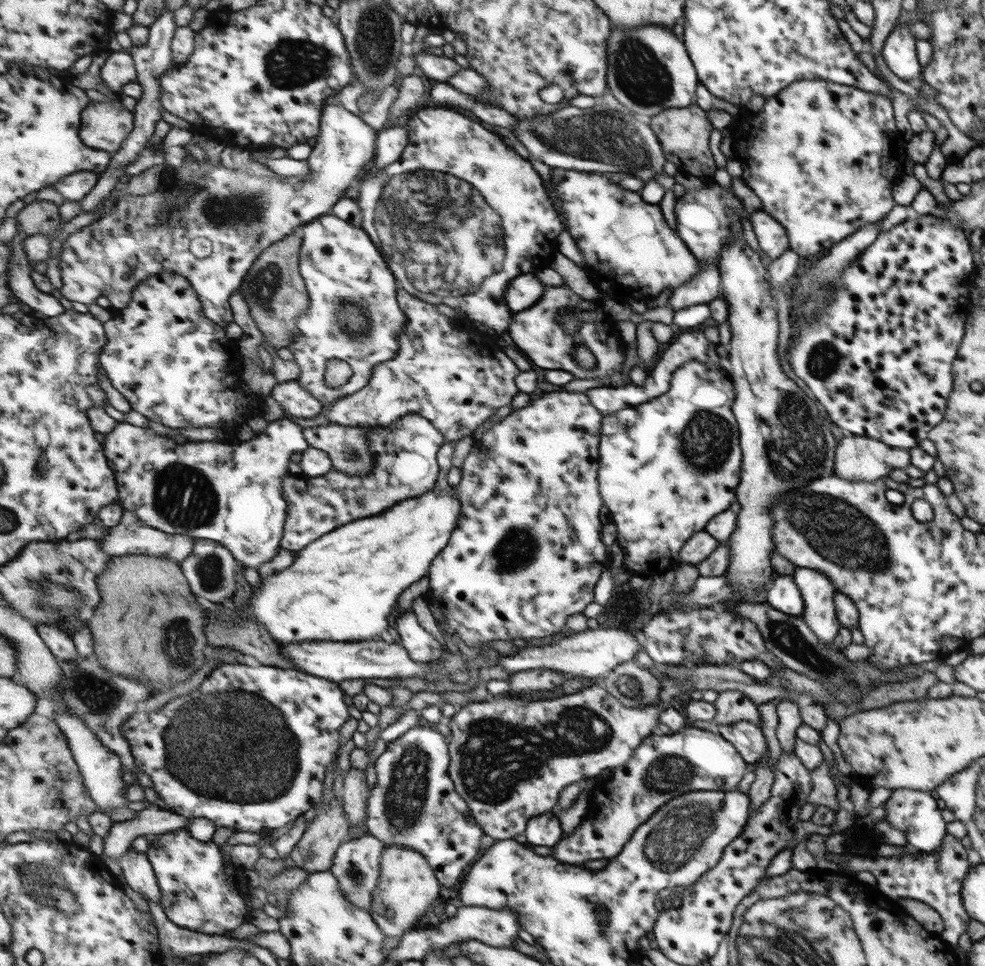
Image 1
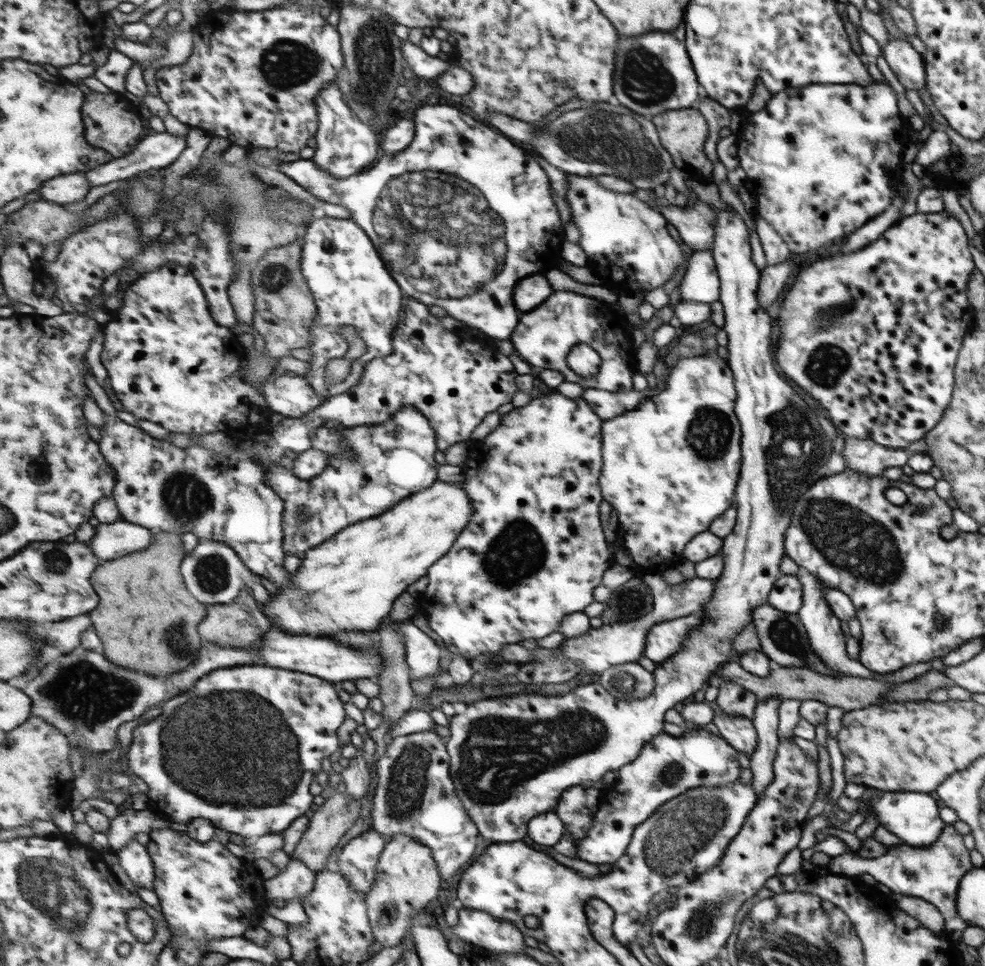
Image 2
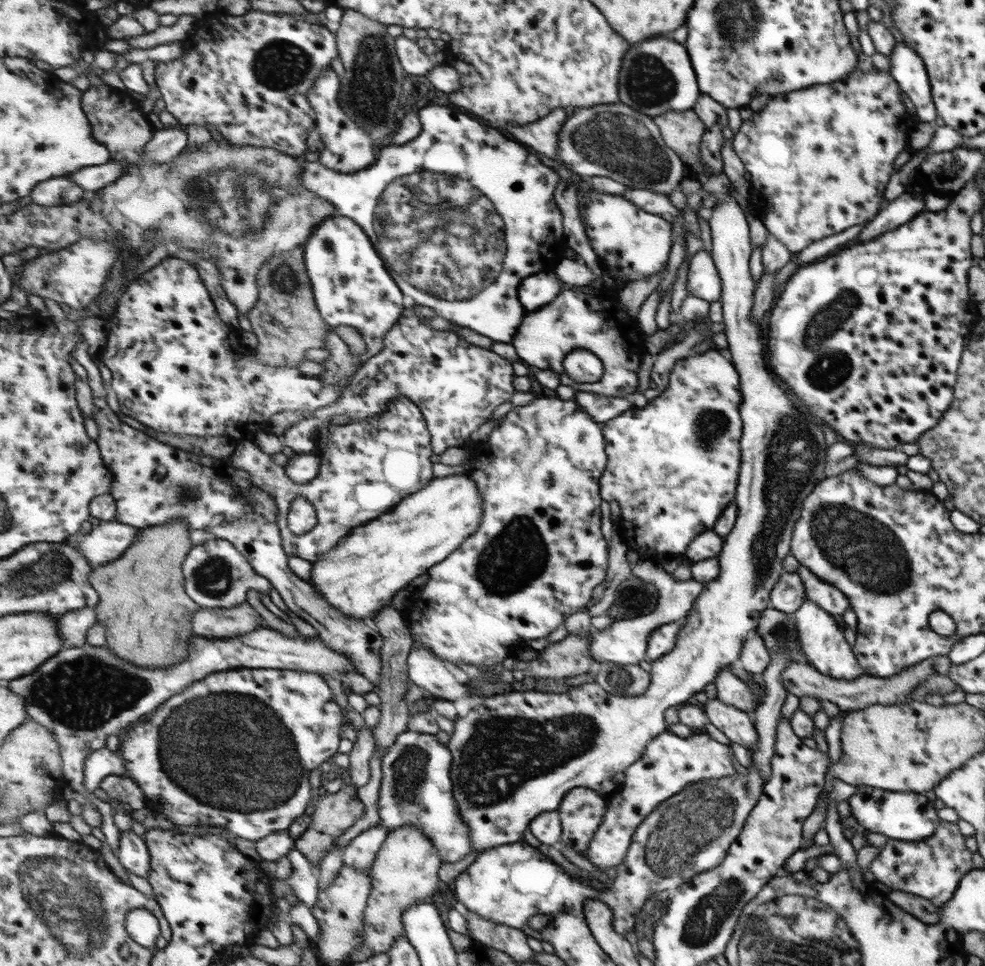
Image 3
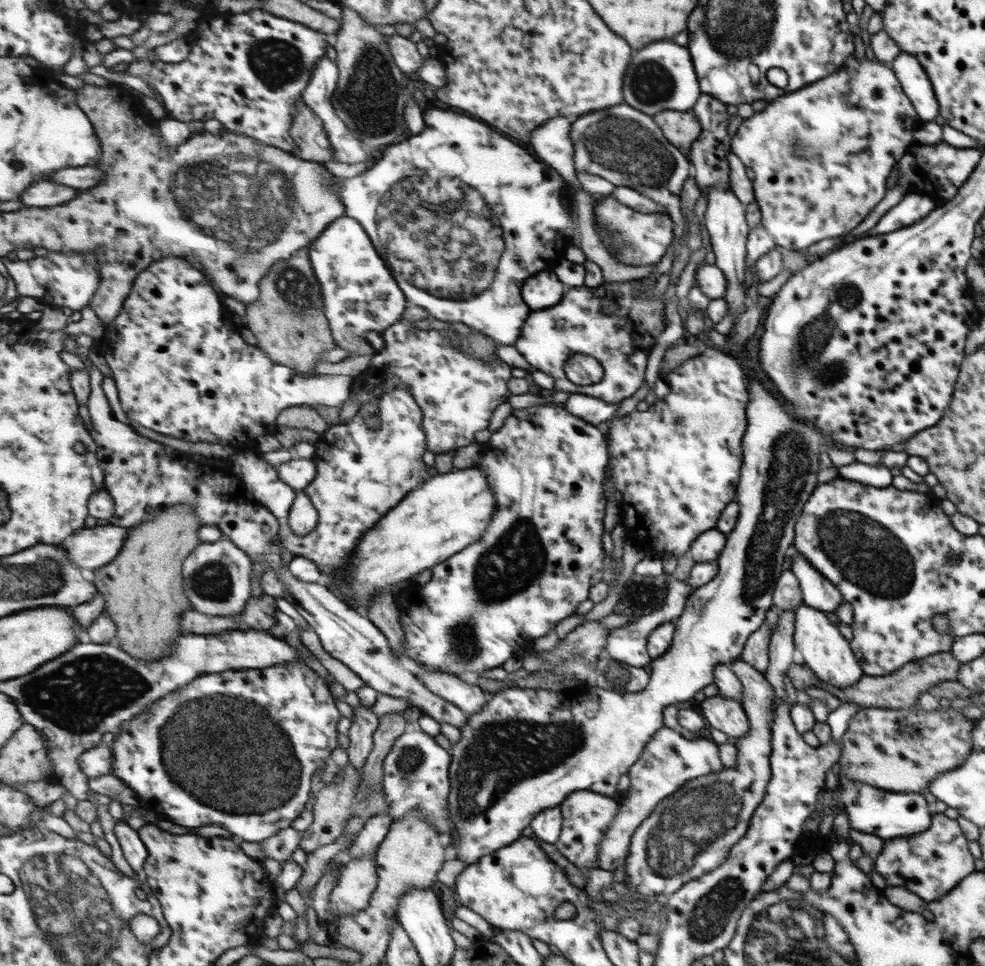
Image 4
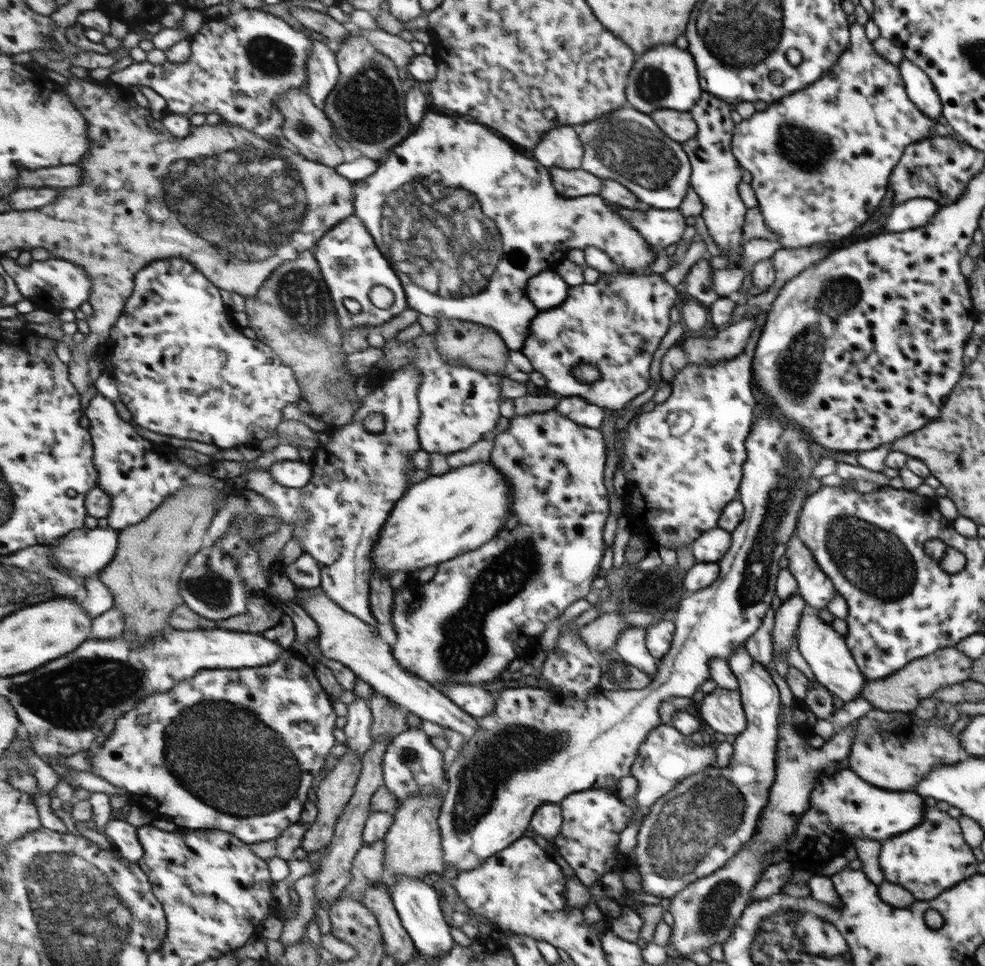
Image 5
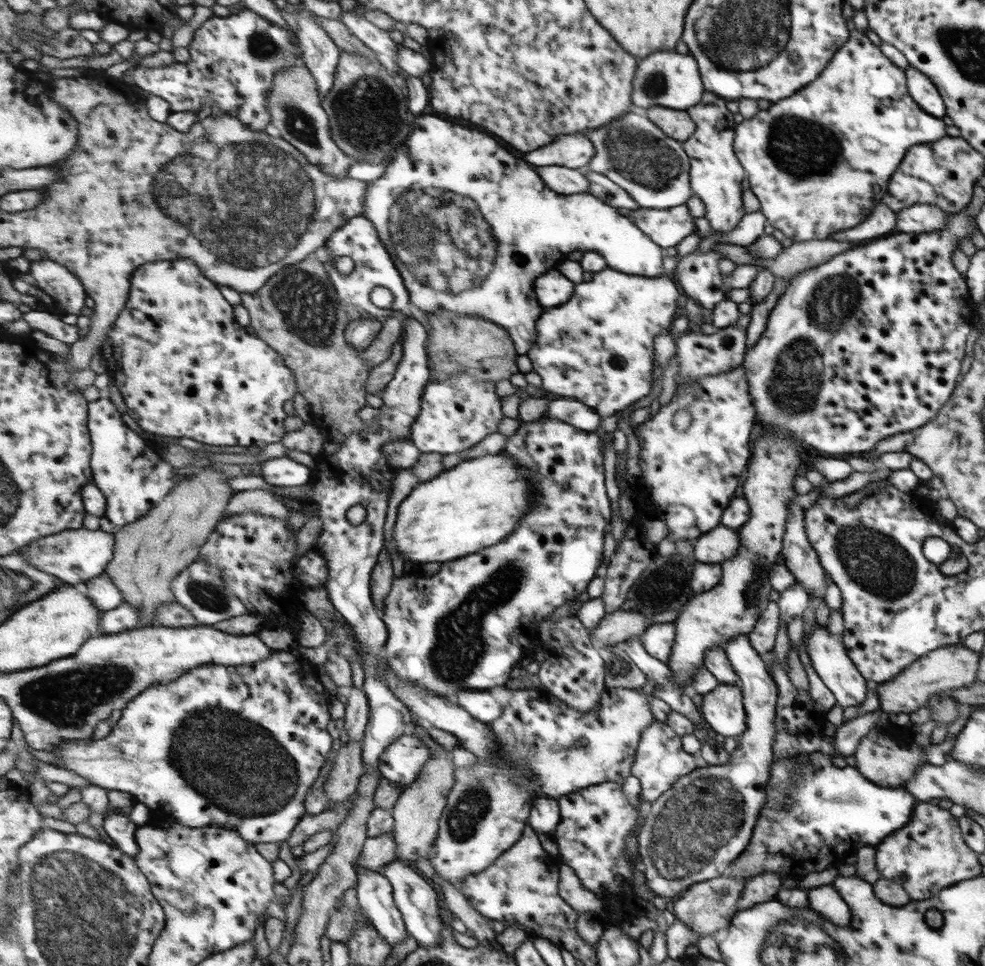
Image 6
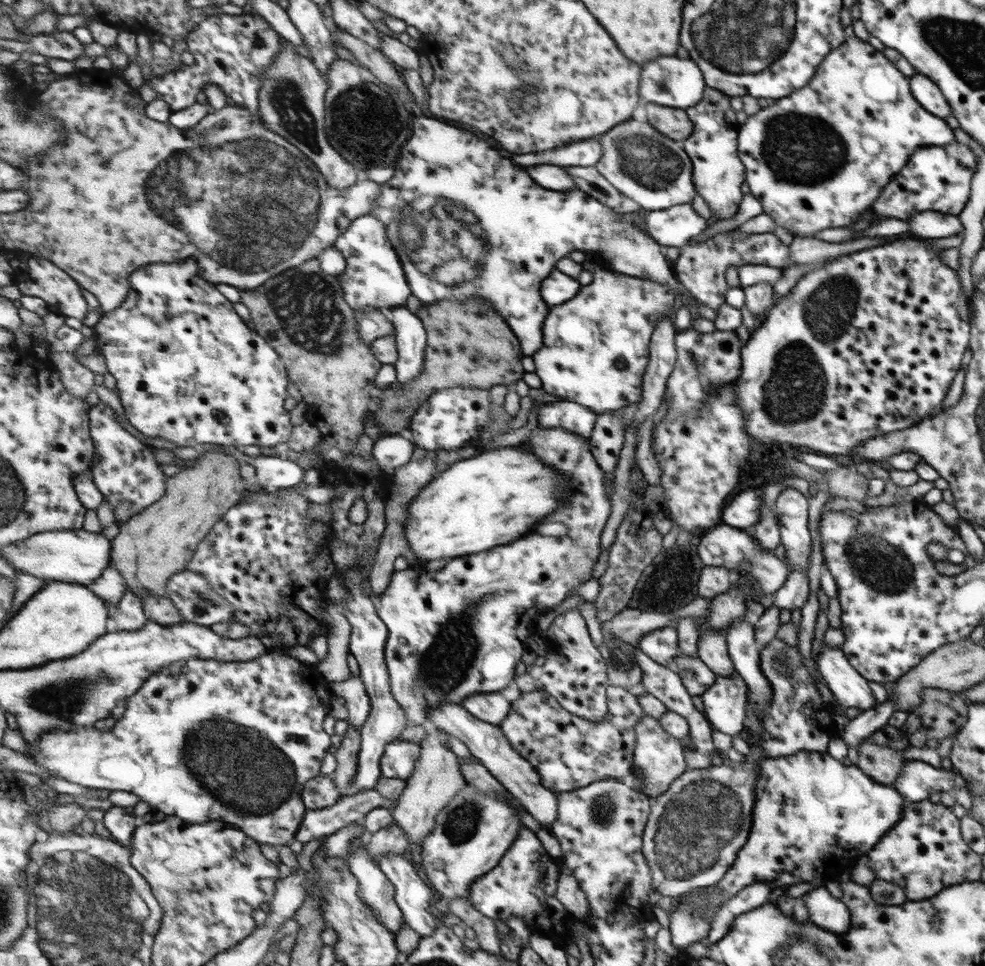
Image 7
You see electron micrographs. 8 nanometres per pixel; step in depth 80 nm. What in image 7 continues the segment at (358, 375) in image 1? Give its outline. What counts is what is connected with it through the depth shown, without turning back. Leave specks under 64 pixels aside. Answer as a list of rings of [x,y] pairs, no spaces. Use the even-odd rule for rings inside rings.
[[[363,215],[337,239],[337,250],[343,254],[347,267],[337,275],[344,288],[346,301],[358,312],[367,307],[388,311],[393,307],[405,307],[414,294],[406,277],[401,252],[395,248],[388,235],[387,225],[379,217]]]

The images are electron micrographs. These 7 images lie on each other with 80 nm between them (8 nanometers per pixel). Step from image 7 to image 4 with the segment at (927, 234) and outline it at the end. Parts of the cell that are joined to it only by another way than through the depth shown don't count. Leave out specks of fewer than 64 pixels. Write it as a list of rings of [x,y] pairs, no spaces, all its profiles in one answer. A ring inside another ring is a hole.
[[[904,193],[897,206],[889,208],[877,223],[867,231],[867,234],[863,234],[863,236],[872,237],[873,235],[887,234],[909,226],[929,214],[934,207],[934,201],[928,196]]]

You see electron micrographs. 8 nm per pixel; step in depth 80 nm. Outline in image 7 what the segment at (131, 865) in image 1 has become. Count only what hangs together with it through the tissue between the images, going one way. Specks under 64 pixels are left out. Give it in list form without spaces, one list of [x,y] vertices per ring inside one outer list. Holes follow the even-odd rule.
[[[112,806],[104,814],[104,826],[121,846],[133,850],[133,840],[135,832],[140,824],[139,818],[133,813],[127,812],[125,807]]]

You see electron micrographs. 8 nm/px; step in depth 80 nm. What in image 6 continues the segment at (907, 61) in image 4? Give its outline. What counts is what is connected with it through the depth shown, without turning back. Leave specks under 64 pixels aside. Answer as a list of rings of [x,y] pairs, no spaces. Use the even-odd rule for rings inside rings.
[[[908,66],[904,72],[906,73],[906,87],[915,104],[918,104],[923,112],[930,113],[935,118],[941,119],[945,116],[945,105],[941,95],[929,78],[912,66]]]

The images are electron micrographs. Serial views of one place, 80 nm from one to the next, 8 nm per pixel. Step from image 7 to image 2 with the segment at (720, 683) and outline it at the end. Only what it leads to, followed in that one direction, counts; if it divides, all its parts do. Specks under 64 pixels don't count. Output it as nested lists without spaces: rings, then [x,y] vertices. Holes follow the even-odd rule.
[[[711,704],[713,711],[712,723],[727,744],[734,745],[748,759],[758,746],[757,730],[751,719],[742,716],[728,715],[719,706]]]

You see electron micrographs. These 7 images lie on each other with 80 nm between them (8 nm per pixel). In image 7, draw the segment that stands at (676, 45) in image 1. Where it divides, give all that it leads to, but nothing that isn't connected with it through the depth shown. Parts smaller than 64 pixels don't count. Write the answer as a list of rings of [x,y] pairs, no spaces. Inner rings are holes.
[[[661,56],[659,60],[651,60],[641,66],[640,97],[645,103],[655,103],[669,108],[687,109],[702,97],[705,82],[701,72],[691,60],[677,60],[675,56]]]

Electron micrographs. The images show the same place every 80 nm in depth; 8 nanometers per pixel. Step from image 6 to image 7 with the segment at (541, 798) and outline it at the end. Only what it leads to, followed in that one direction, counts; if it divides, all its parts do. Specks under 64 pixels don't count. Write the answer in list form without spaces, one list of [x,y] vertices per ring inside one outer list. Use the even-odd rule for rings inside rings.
[[[451,702],[432,706],[429,720],[436,728],[446,730],[450,735],[462,740],[469,747],[473,756],[477,757],[483,766],[493,773],[493,776],[518,799],[518,802],[531,816],[535,817],[535,820],[541,824],[541,828],[551,829],[559,817],[558,795],[543,786],[541,775],[537,769],[529,760],[521,756],[499,725],[478,719],[464,705]]]

